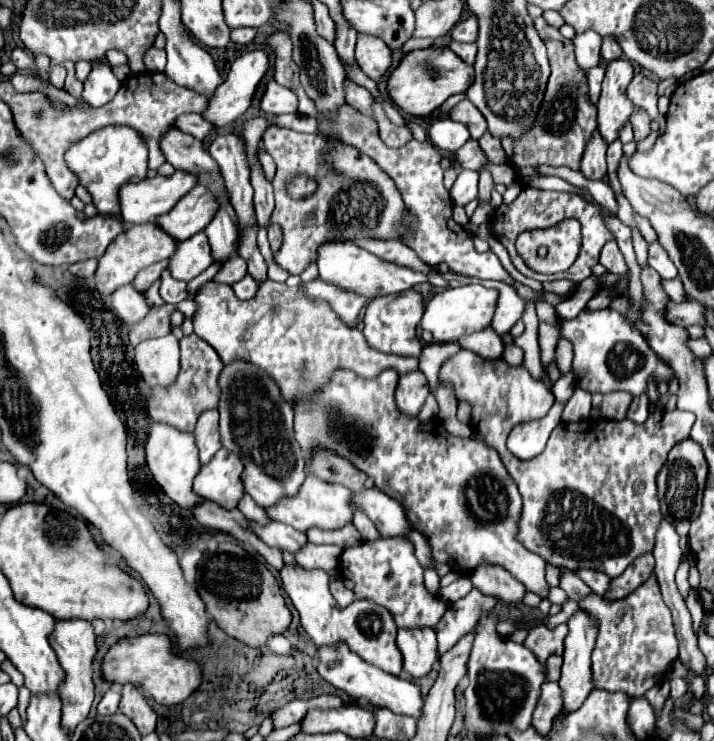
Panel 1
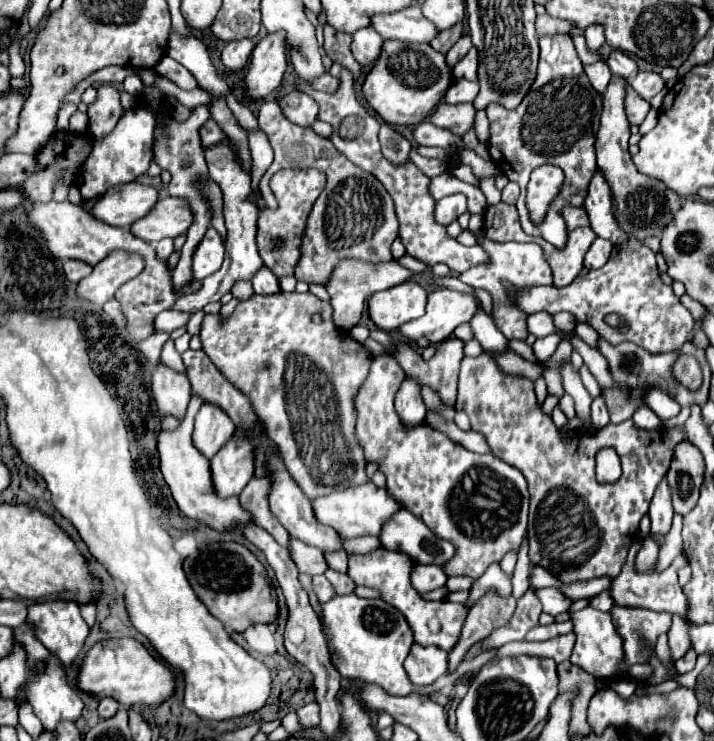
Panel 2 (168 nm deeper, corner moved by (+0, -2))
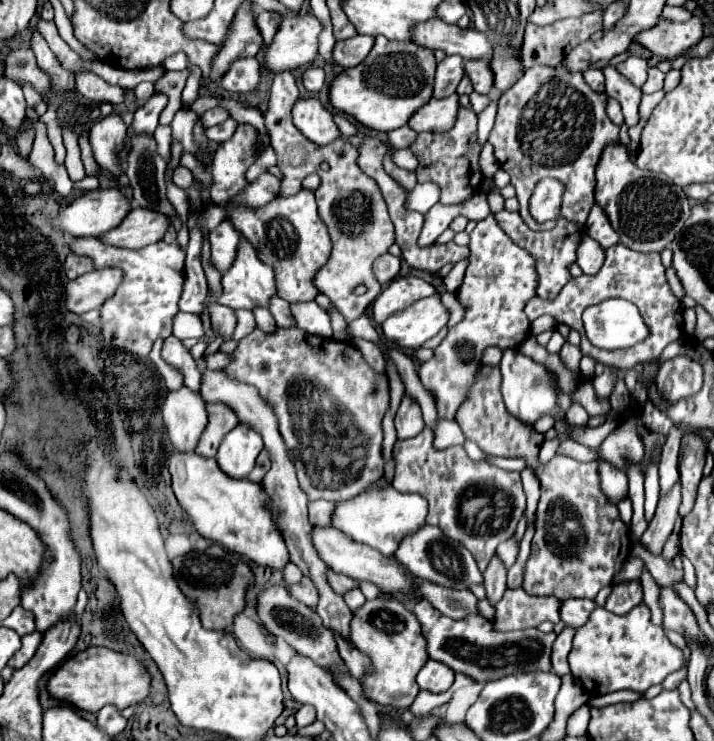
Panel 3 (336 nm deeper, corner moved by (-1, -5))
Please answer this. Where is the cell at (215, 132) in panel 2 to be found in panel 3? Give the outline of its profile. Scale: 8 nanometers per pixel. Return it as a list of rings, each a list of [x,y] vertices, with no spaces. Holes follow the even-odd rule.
[[[227,119],[227,121],[221,123],[221,125],[209,127],[209,129],[207,129],[207,137],[209,137],[211,145],[219,145],[219,143],[231,139],[233,133],[235,133],[235,129],[237,129],[237,121],[235,121],[235,119]]]

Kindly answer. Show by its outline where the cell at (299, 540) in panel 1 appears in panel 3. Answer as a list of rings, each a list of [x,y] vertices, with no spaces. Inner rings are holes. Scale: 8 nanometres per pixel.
[[[329,571],[327,577],[329,577],[331,587],[333,587],[339,595],[345,595],[345,593],[349,593],[349,591],[353,591],[353,589],[359,589],[359,583],[357,583],[355,579],[351,579],[351,577],[345,577],[345,575],[339,575],[339,573],[333,573],[333,571]]]

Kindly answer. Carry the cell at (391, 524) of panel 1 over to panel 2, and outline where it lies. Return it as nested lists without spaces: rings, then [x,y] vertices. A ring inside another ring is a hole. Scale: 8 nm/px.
[[[400,508],[382,526],[380,542],[386,550],[410,554],[416,564],[442,566],[454,556],[454,546],[432,534],[430,528],[406,508]]]

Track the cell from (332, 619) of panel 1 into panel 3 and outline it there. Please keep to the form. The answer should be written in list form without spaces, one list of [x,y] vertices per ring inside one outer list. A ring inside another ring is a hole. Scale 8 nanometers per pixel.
[[[397,599],[367,601],[353,613],[351,641],[373,661],[373,673],[365,679],[365,697],[383,707],[409,709],[419,693],[415,675],[427,663],[427,641],[423,639],[415,613]]]

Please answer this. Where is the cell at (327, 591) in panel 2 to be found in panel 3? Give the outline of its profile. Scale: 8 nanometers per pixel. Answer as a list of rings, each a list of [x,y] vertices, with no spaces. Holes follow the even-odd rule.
[[[303,577],[301,583],[297,583],[297,585],[289,585],[289,593],[293,599],[305,603],[307,607],[315,607],[319,601],[319,593],[317,593],[315,585],[311,583],[311,579],[307,579],[307,577]]]

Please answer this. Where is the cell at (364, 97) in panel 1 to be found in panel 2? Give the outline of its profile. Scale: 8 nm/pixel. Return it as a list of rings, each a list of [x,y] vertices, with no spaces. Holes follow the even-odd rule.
[[[322,74],[318,80],[312,82],[312,86],[316,90],[322,90],[322,92],[336,92],[340,88],[340,80],[330,76],[330,74]]]

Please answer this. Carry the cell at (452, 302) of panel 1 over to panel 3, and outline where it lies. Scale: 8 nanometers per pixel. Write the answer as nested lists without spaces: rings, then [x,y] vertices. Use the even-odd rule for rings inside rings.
[[[431,295],[427,299],[419,299],[419,303],[413,303],[407,311],[389,315],[381,325],[383,339],[395,347],[419,349],[447,325],[447,319],[449,311],[441,305],[439,295]]]

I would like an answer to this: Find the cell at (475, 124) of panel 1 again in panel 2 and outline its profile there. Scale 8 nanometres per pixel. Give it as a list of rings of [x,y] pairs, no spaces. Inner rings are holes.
[[[440,102],[434,114],[430,116],[430,122],[440,128],[448,128],[458,136],[464,136],[476,124],[476,110],[472,104],[450,106],[446,102]]]

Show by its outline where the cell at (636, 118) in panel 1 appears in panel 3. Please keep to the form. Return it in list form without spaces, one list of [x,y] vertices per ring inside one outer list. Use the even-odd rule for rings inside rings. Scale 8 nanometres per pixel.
[[[613,65],[603,67],[605,75],[605,85],[607,85],[607,95],[617,99],[623,109],[623,117],[627,127],[633,127],[639,123],[639,99],[641,99],[641,89],[631,85],[631,81],[623,75]]]

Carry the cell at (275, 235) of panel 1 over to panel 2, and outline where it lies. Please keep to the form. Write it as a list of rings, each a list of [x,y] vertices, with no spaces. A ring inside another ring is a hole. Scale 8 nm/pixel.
[[[282,170],[274,174],[272,192],[278,200],[278,210],[264,210],[258,218],[258,250],[264,266],[268,266],[276,276],[292,274],[300,258],[300,238],[306,226],[306,218],[312,204],[326,186],[326,176],[320,170]]]

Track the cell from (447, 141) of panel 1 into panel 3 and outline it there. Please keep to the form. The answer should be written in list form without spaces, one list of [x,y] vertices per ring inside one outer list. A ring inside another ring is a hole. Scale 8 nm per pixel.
[[[403,125],[403,127],[395,129],[395,131],[389,131],[387,137],[389,137],[389,145],[391,145],[393,149],[405,149],[405,147],[409,147],[409,145],[415,141],[417,133],[411,131],[409,125]]]

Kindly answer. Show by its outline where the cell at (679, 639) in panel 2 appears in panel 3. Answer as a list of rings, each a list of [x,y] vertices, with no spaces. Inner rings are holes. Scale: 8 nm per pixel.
[[[645,603],[637,605],[627,615],[613,615],[603,607],[595,609],[573,639],[573,651],[569,655],[571,673],[593,695],[621,689],[643,693],[651,685],[663,683],[669,673],[683,667],[683,653],[669,639],[659,639],[659,627],[650,621],[650,610]]]

